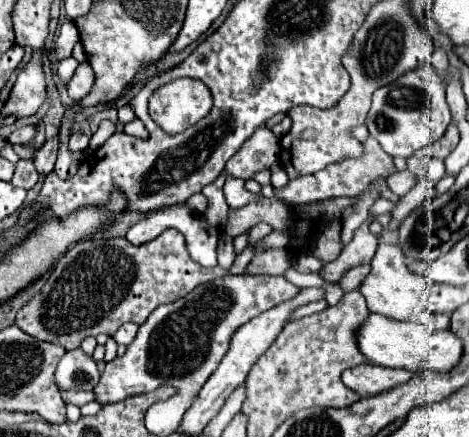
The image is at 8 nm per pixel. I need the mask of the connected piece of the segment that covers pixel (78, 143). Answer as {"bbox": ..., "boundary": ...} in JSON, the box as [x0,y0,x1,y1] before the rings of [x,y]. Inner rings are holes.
{"bbox":[69,132,89,152],"boundary":[[[73,132],[69,138],[69,148],[73,152],[83,152],[89,146],[89,136],[85,136],[83,132]]]}

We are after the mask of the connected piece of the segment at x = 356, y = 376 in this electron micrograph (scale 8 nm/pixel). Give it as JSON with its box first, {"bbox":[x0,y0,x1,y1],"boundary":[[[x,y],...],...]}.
{"bbox":[343,364,413,394],"boundary":[[[361,364],[355,368],[347,368],[343,372],[343,384],[357,394],[377,394],[383,390],[389,390],[397,384],[407,382],[413,376],[413,372],[405,372],[401,368],[385,368],[377,364]]]}

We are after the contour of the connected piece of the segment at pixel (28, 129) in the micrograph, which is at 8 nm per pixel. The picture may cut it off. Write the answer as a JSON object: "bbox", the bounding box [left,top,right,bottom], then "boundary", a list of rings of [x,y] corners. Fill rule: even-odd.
{"bbox":[9,124,39,144],"boundary":[[[37,124],[21,126],[21,128],[17,128],[15,132],[9,134],[9,142],[11,142],[11,144],[29,144],[29,142],[35,140],[37,132],[39,132],[39,126],[37,126]]]}

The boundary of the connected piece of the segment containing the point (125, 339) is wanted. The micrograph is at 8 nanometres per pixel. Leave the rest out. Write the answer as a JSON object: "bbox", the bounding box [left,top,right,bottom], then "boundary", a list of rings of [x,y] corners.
{"bbox":[113,324,139,346],"boundary":[[[123,324],[123,326],[115,332],[115,336],[113,336],[113,338],[117,340],[117,344],[129,346],[129,344],[135,340],[137,330],[139,330],[139,326],[137,326],[137,324]]]}

